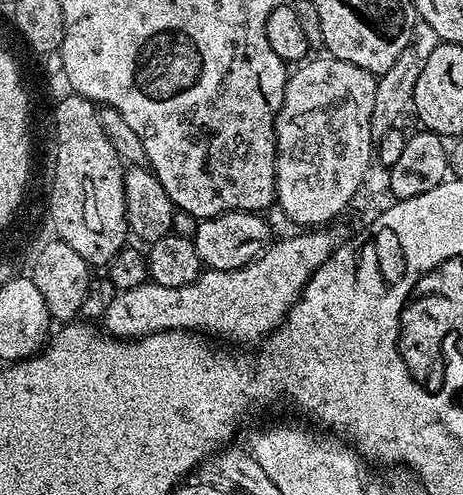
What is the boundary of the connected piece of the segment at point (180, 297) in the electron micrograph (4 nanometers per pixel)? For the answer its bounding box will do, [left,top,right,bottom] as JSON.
[101,229,337,343]

